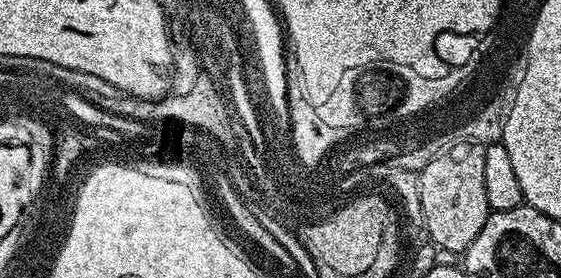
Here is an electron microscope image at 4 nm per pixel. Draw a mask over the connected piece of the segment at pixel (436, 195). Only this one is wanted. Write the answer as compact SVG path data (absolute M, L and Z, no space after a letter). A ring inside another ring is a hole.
M475 143L454 144L437 151L432 161L418 172L421 218L427 239L441 253L463 254L478 238L490 211L486 202L485 145Z

